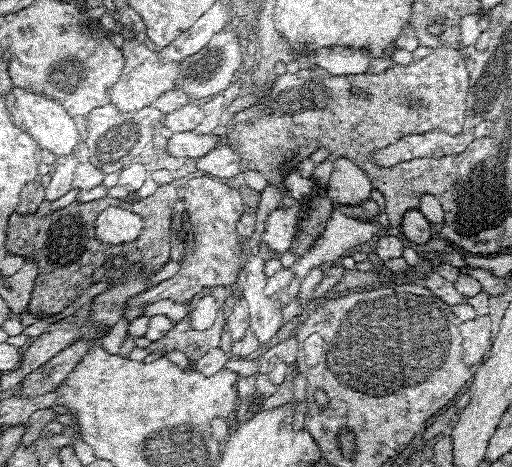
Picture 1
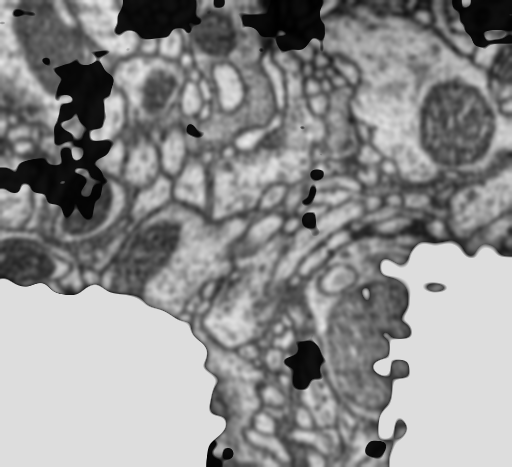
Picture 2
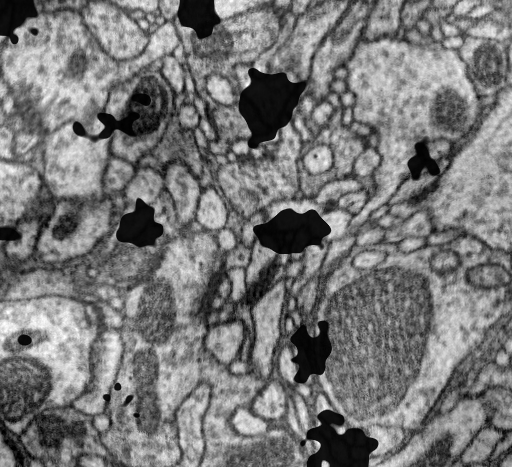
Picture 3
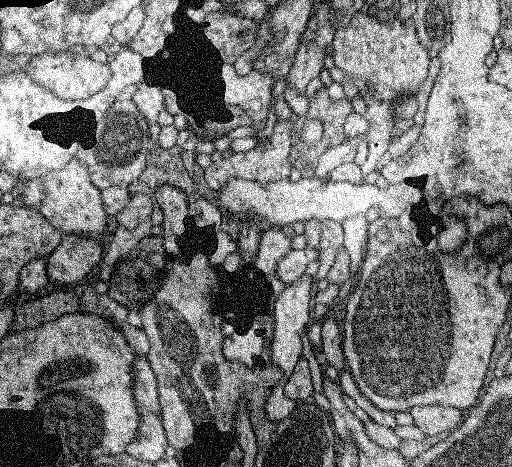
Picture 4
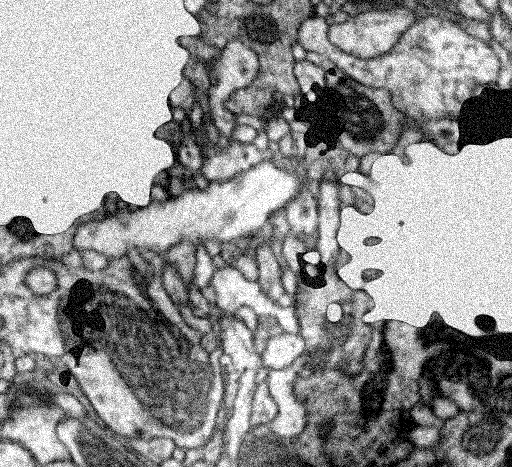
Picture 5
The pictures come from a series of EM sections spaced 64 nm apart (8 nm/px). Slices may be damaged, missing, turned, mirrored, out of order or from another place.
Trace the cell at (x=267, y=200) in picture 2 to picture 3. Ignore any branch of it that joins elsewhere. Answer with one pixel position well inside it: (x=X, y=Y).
(x=248, y=236)

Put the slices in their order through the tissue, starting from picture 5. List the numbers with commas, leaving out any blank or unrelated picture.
5, 4, 3, 1, 2

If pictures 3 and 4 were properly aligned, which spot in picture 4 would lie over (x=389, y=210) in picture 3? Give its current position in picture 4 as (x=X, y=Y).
(x=385, y=175)

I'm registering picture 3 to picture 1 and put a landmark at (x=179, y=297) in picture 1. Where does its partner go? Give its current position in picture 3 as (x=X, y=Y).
(x=298, y=138)

